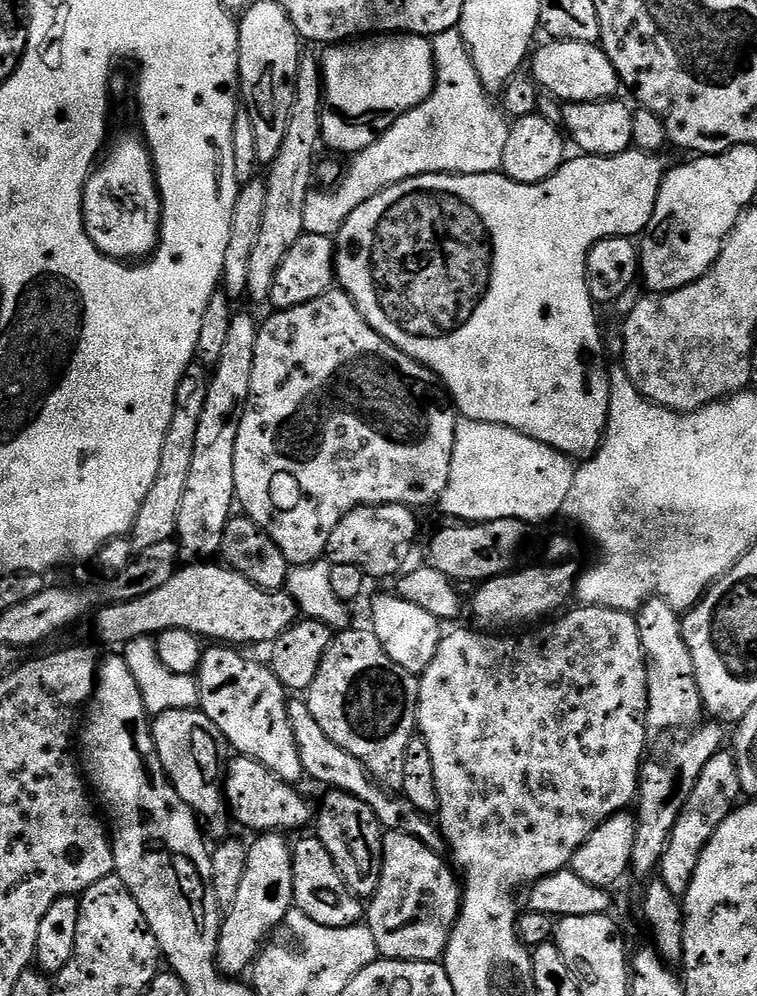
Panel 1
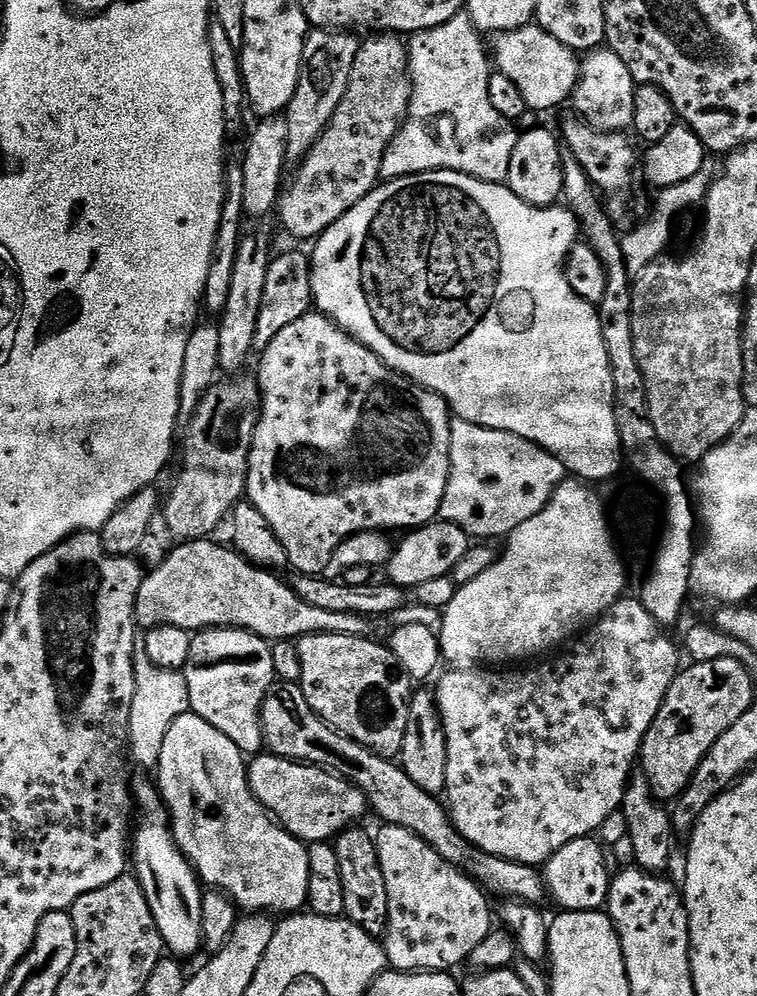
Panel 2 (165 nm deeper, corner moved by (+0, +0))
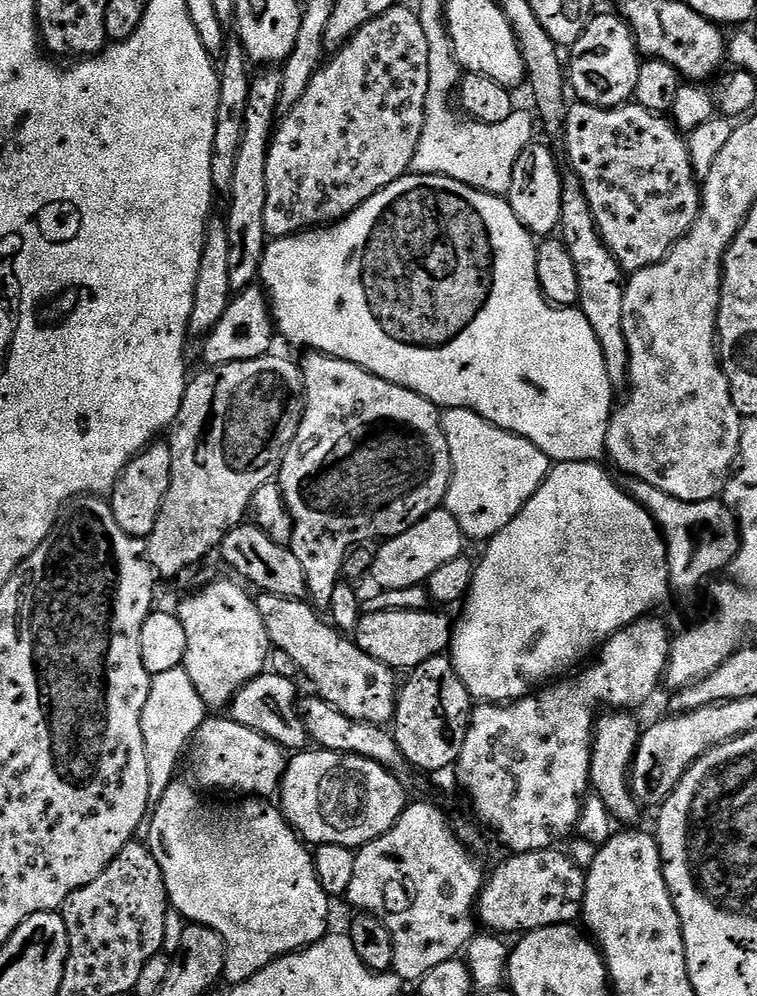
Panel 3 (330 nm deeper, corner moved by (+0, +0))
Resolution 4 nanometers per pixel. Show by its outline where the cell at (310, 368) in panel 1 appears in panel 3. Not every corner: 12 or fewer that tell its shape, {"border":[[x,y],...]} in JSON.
{"border":[[309,351],[280,463],[307,599],[452,481],[441,409]]}

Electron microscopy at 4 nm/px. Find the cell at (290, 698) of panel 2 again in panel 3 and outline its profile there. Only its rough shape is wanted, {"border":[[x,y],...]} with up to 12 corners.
{"border":[[271,670],[238,690],[231,719],[286,750],[310,737],[296,680]]}

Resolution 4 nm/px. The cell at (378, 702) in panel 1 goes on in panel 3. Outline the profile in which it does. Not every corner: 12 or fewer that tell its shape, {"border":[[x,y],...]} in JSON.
{"border":[[255,597],[272,648],[346,718],[387,725],[397,673],[311,603]]}

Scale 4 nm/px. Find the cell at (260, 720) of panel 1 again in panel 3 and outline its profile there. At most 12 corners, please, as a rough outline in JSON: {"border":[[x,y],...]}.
{"border":[[243,583],[178,607],[182,666],[208,710],[265,671],[270,641]]}

